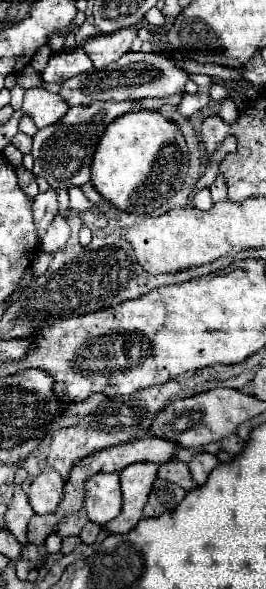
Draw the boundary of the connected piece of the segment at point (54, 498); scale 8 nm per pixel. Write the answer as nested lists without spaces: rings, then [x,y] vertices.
[[[43,470],[29,486],[29,504],[35,514],[51,514],[63,498],[65,480],[55,470]]]

